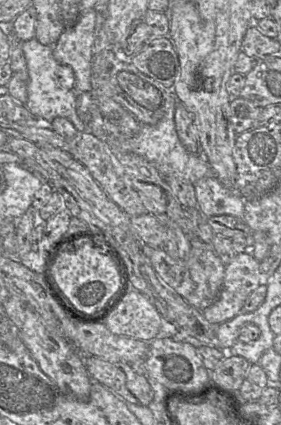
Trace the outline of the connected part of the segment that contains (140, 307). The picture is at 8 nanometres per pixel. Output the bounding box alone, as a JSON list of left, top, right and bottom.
[104,289,163,342]

